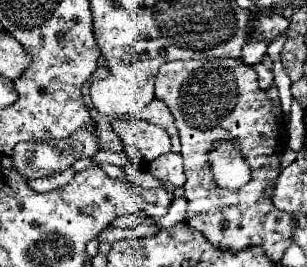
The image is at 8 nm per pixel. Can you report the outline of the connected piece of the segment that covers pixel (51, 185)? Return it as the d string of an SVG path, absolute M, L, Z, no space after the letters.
M67 169L67 171L59 173L59 175L51 175L47 178L29 180L28 184L34 191L45 193L45 191L52 191L53 189L57 189L57 187L67 185L67 183L73 179L73 175L75 175L75 171L73 171L73 169Z

